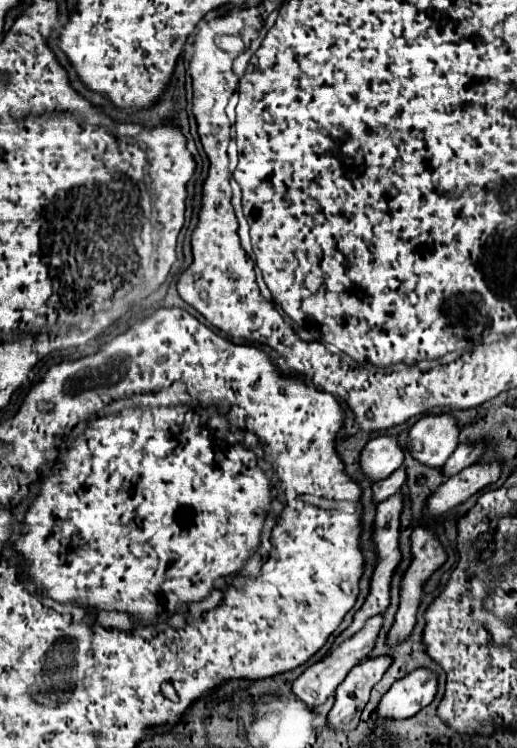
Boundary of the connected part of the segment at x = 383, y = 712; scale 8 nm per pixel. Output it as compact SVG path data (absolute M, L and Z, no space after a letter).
M417 669L417 671L409 673L405 679L399 679L391 685L391 689L381 697L375 713L379 719L389 719L389 721L409 719L419 709L429 705L435 699L435 693L437 693L437 677L429 669Z

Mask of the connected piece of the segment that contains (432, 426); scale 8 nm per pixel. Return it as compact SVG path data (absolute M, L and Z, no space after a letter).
M423 417L407 433L405 447L411 457L429 467L443 467L457 447L453 417Z

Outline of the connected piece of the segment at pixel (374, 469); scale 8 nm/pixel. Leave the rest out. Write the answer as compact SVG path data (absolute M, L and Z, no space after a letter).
M381 435L371 439L359 457L359 469L371 481L379 481L389 477L403 463L403 449L397 441Z

